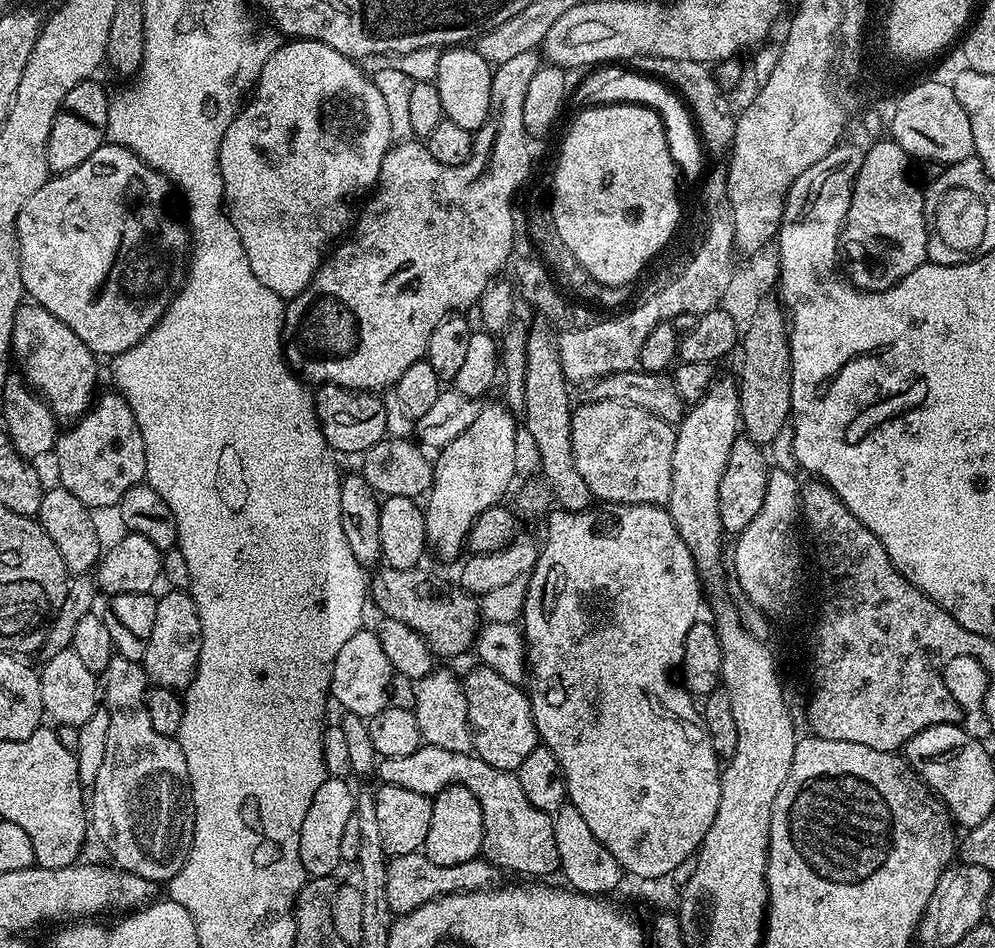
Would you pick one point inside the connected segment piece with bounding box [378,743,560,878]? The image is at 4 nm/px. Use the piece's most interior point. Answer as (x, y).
(518, 837)

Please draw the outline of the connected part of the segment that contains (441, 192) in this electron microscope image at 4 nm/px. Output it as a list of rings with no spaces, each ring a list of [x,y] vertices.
[[[539,51],[518,54],[515,58],[509,58],[506,62],[495,65],[490,82],[492,109],[488,112],[488,121],[474,133],[472,153],[466,162],[462,162],[462,166],[442,166],[442,162],[435,160],[427,146],[412,138],[393,143],[392,147],[388,149],[388,153],[382,158],[380,173],[376,179],[377,185],[371,195],[363,201],[363,204],[365,203],[364,210],[361,216],[359,213],[358,219],[355,221],[354,233],[356,232],[356,234],[350,240],[345,239],[339,245],[339,247],[341,246],[340,260],[325,259],[313,275],[311,282],[297,296],[287,301],[284,310],[284,334],[282,337],[284,359],[287,360],[288,367],[297,376],[316,386],[337,384],[343,388],[353,388],[356,392],[376,394],[381,390],[391,389],[398,382],[398,378],[402,378],[402,373],[407,368],[414,366],[414,362],[427,357],[430,334],[434,334],[434,330],[441,322],[464,310],[460,308],[468,308],[471,304],[472,307],[479,305],[480,297],[499,277],[496,275],[507,266],[508,255],[512,252],[512,239],[516,236],[516,220],[512,217],[512,195],[527,182],[528,175],[532,172],[532,160],[528,157],[530,137],[522,122],[522,98],[526,98],[526,90],[530,87],[530,78],[534,78],[534,74],[538,74],[541,66],[542,56]]]

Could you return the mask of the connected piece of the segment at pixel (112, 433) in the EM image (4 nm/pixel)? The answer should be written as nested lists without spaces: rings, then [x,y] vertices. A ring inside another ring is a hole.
[[[115,390],[97,395],[91,409],[79,420],[59,433],[56,438],[54,457],[56,472],[60,475],[59,487],[70,490],[78,502],[86,507],[115,509],[122,494],[135,484],[146,480],[146,450],[142,442],[142,430],[124,401]]]

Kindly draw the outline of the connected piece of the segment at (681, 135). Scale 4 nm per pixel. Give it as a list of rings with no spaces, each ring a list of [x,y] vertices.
[[[599,67],[591,69],[585,76],[587,76],[578,86],[577,90],[573,91],[573,101],[576,100],[580,106],[599,106],[602,104],[638,104],[645,108],[652,108],[662,118],[663,128],[666,130],[666,144],[670,151],[671,160],[675,163],[677,173],[684,176],[690,173],[694,164],[698,163],[702,154],[704,155],[702,144],[698,135],[697,127],[690,117],[689,109],[685,101],[663,81],[657,77],[638,72],[624,72],[614,76],[608,76],[609,69],[607,67]]]

